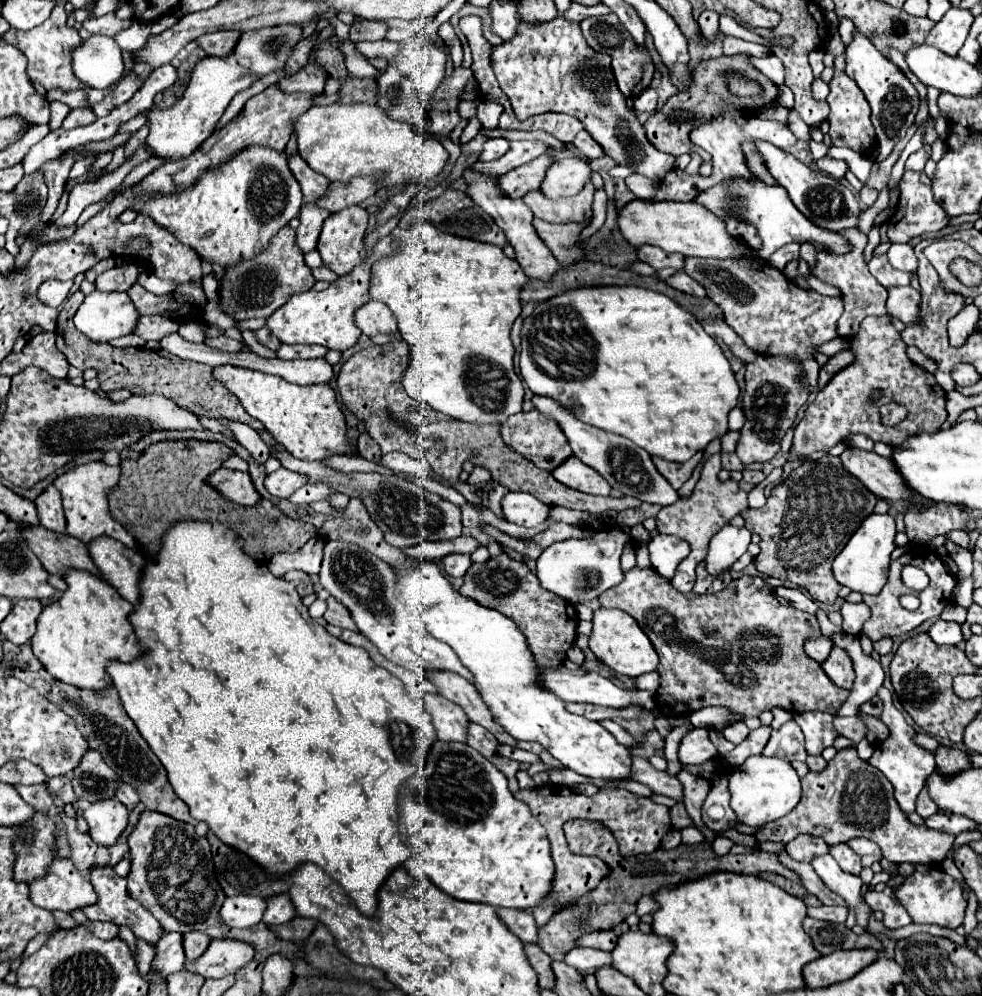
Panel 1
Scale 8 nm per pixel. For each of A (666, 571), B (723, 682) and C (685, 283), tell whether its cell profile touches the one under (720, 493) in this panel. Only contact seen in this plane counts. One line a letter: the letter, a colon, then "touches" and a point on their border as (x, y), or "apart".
A: touches (685, 542)
B: touches (677, 589)
C: apart

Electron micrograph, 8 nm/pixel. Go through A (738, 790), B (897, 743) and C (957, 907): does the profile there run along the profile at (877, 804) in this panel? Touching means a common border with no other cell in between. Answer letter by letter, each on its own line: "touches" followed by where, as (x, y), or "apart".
A: touches (788, 812)
B: touches (890, 785)
C: touches (926, 864)

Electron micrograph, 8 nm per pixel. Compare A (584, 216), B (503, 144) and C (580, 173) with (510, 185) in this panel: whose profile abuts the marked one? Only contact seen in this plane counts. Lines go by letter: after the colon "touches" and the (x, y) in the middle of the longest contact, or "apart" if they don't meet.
A: touches (529, 191)
B: apart
C: touches (545, 176)

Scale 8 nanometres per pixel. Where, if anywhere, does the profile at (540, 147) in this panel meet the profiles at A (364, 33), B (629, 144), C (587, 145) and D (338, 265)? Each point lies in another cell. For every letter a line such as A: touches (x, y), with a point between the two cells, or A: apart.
A: apart
B: apart
C: apart
D: apart

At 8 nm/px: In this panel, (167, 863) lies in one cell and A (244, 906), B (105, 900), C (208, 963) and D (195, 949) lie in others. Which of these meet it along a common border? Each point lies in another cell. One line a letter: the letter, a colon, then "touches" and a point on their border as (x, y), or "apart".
A: touches (219, 913)
B: touches (143, 906)
C: touches (219, 937)
D: touches (199, 932)

